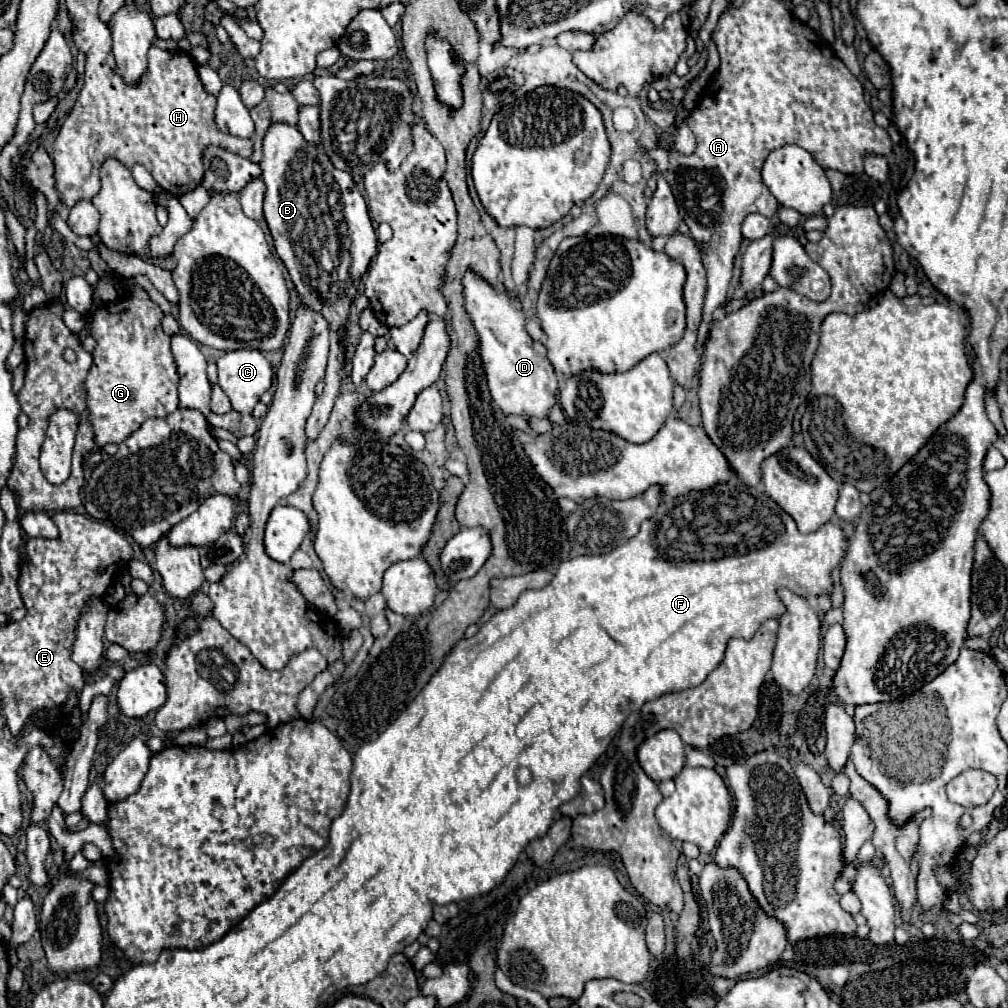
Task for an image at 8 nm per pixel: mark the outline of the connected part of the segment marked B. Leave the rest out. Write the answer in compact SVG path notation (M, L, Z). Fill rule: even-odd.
M272 124L264 136L264 156L260 160L262 180L266 184L264 216L274 238L274 246L284 266L288 268L292 282L300 294L300 300L330 322L332 330L340 330L348 322L348 308L356 296L356 286L366 274L370 260L376 256L376 234L368 216L366 200L360 194L350 172L334 168L330 158L318 144L308 144L300 130L290 124ZM326 192L338 192L338 202L348 226L350 238L350 262L342 262L338 256L330 256L326 248L326 224L322 216L326 212Z

